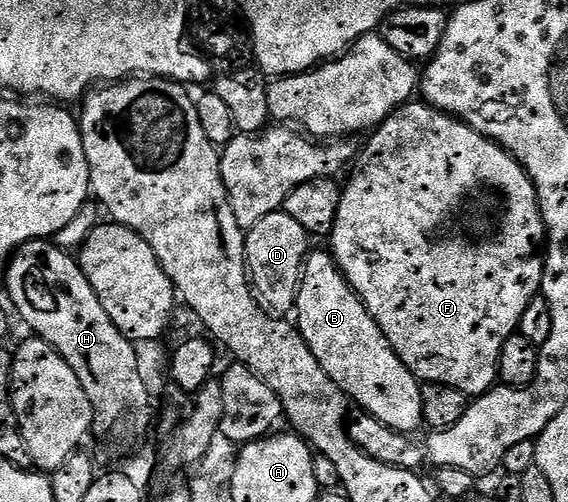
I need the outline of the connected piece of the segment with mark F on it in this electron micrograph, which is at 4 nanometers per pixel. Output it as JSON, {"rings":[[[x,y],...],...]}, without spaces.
{"rings":[[[408,103],[399,106],[382,125],[370,134],[367,146],[362,146],[354,162],[355,174],[348,185],[342,186],[341,207],[337,207],[337,219],[329,235],[329,252],[343,272],[344,279],[365,303],[369,315],[381,327],[389,347],[397,351],[397,359],[409,367],[420,382],[432,385],[448,385],[468,395],[487,393],[496,384],[499,375],[499,356],[505,339],[513,336],[519,328],[519,320],[525,307],[533,298],[540,296],[543,288],[543,258],[541,250],[547,243],[547,228],[539,210],[537,191],[512,153],[506,153],[497,142],[481,135],[463,121],[443,113],[426,103]]]}

